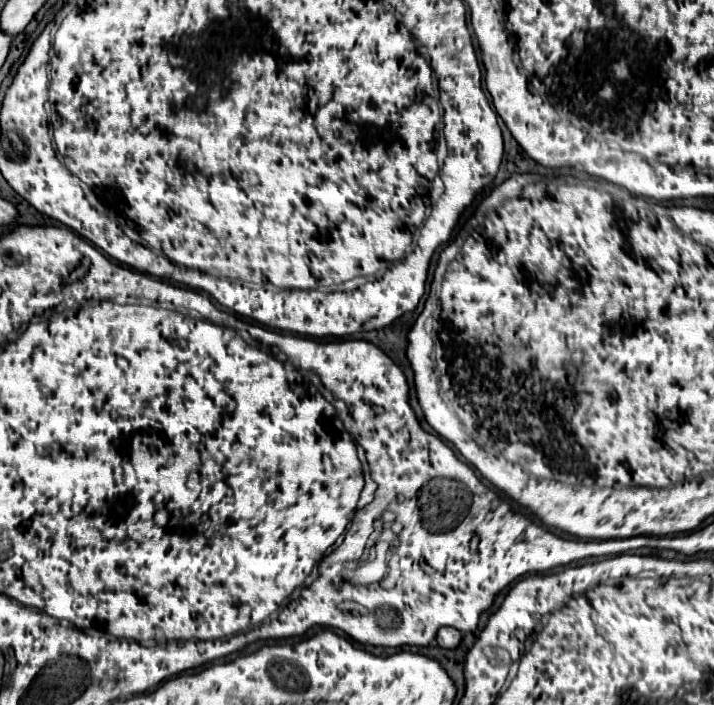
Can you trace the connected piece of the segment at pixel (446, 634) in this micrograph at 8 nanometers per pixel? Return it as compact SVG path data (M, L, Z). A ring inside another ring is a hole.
M441 627L437 633L437 643L445 649L455 649L461 643L461 631L453 627Z

